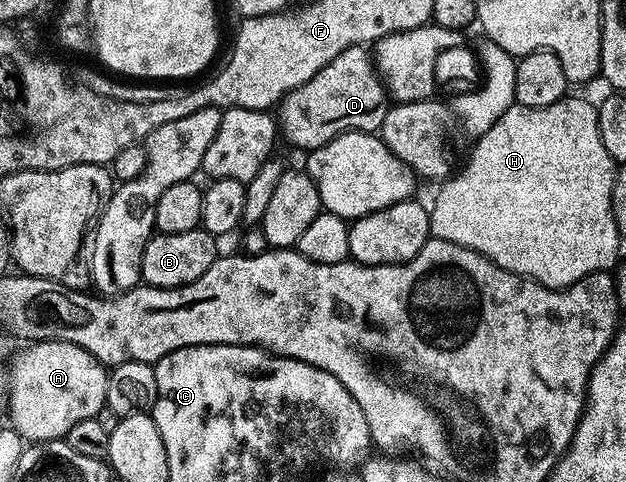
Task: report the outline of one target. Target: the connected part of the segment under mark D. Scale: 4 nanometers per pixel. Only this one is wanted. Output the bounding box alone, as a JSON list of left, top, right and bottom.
[279,46,387,149]

